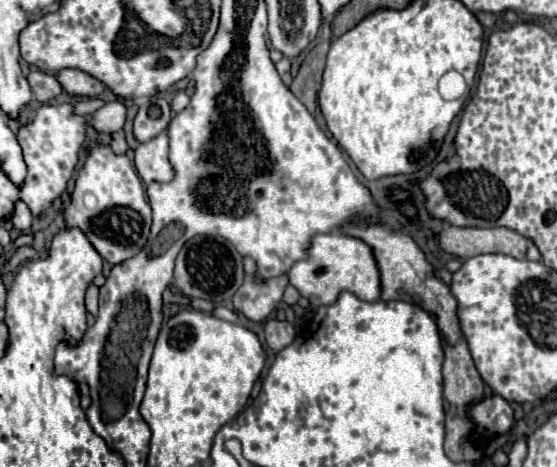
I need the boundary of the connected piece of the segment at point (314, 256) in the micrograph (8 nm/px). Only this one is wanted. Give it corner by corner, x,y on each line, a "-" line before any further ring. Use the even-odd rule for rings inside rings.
341,232
313,236
311,246
307,248
307,258
289,270
289,282
299,290
301,296
311,302
311,306
333,304
343,290
349,290
367,302
379,300
381,294
379,270
371,248
363,240

